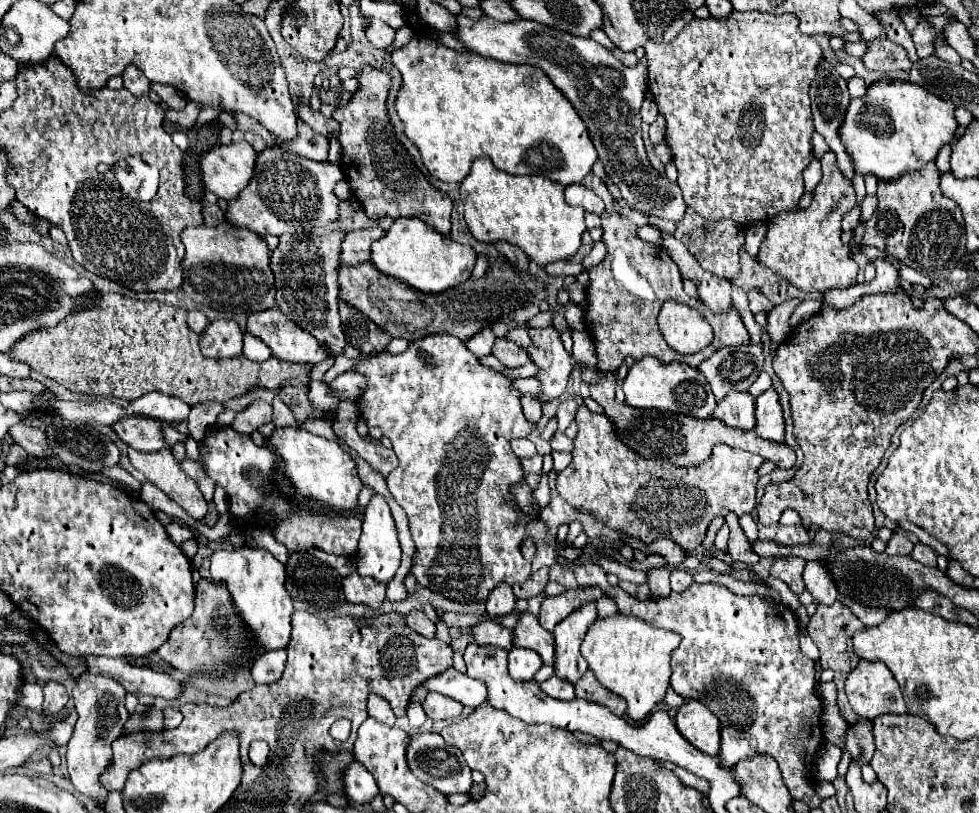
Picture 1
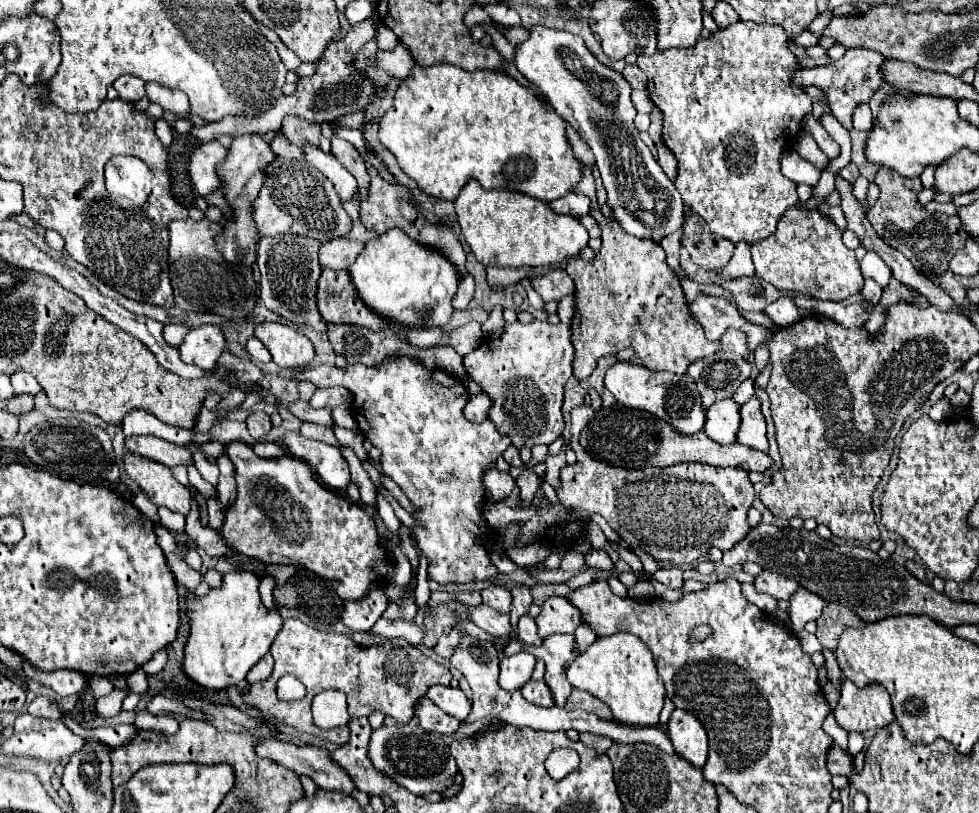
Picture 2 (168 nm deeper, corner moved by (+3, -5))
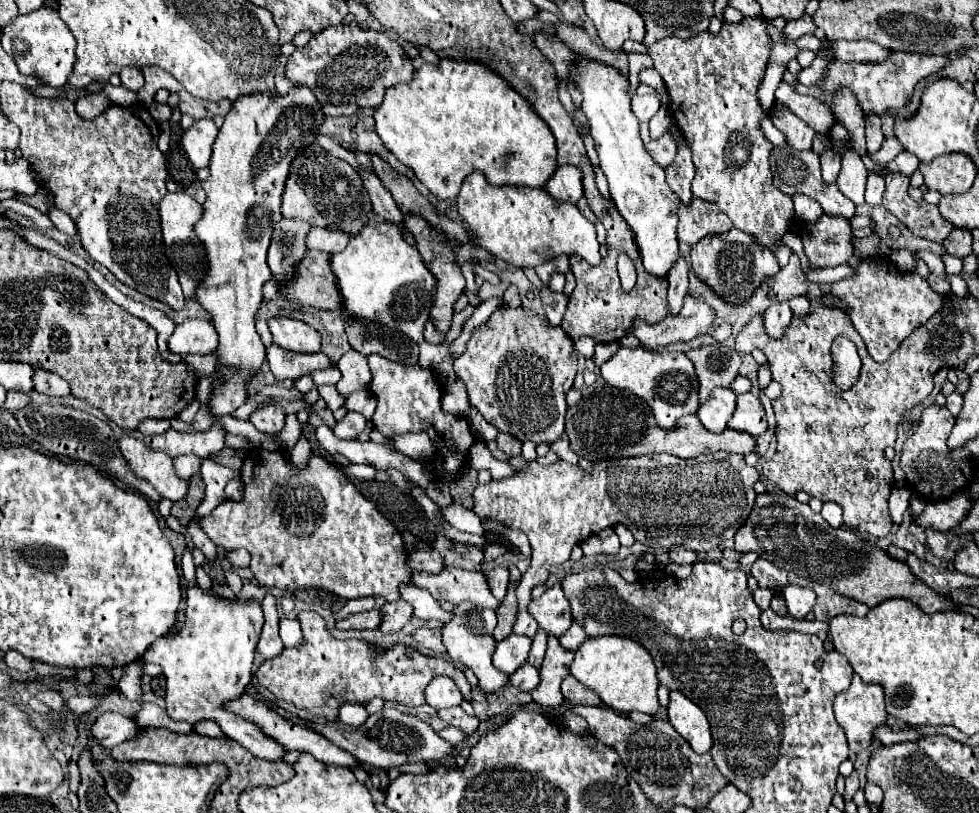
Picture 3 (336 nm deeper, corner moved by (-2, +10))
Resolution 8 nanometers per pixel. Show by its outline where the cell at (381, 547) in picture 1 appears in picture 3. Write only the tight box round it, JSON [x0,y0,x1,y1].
[334,412,366,440]

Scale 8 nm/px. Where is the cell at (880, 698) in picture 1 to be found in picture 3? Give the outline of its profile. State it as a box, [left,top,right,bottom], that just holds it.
[834,674,888,752]

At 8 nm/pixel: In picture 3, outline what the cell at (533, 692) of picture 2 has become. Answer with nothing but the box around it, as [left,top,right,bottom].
[510,664,540,692]

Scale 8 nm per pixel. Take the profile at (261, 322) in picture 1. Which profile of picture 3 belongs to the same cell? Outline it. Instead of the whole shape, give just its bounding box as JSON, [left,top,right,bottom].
[268,318,320,352]

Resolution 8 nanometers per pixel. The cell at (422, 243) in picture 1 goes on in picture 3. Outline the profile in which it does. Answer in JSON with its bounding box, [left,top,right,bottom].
[330,222,454,370]

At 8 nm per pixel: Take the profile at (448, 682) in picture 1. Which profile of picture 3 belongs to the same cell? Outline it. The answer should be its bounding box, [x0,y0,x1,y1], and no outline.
[426,676,462,710]

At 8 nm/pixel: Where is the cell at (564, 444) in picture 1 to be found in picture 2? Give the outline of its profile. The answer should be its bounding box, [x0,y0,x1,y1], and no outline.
[463,323,573,449]

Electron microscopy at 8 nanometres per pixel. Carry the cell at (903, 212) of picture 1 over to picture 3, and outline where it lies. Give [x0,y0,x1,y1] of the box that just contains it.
[884,172,954,244]

